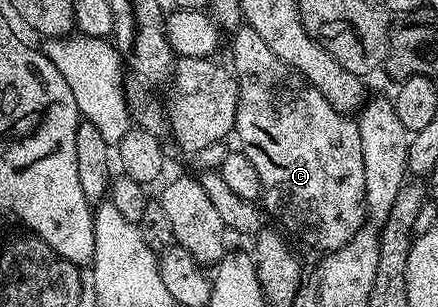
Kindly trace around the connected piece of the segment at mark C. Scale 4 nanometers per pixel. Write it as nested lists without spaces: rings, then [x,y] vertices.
[[[240,26],[233,38],[229,67],[239,86],[234,134],[239,135],[244,143],[241,147],[243,155],[249,157],[253,169],[257,169],[257,177],[261,177],[261,203],[289,234],[316,247],[319,253],[341,249],[367,218],[367,209],[363,206],[365,157],[361,157],[358,122],[350,114],[333,109],[317,89],[305,86],[304,80],[282,63],[252,27]]]

